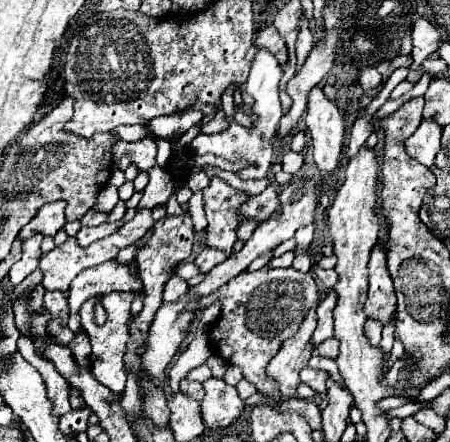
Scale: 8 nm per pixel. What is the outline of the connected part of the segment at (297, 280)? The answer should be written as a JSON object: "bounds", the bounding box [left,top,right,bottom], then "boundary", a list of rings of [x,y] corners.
{"bounds":[196,267,320,397],"boundary":[[[264,267],[260,271],[244,271],[226,283],[216,295],[206,295],[198,301],[196,309],[204,309],[214,301],[222,301],[222,311],[218,321],[210,333],[210,349],[212,353],[220,353],[228,363],[238,365],[246,381],[250,381],[258,393],[268,397],[280,397],[276,383],[266,379],[264,369],[268,361],[278,353],[282,341],[292,337],[306,313],[318,303],[320,291],[312,273],[300,273],[296,269],[270,269]]]}

